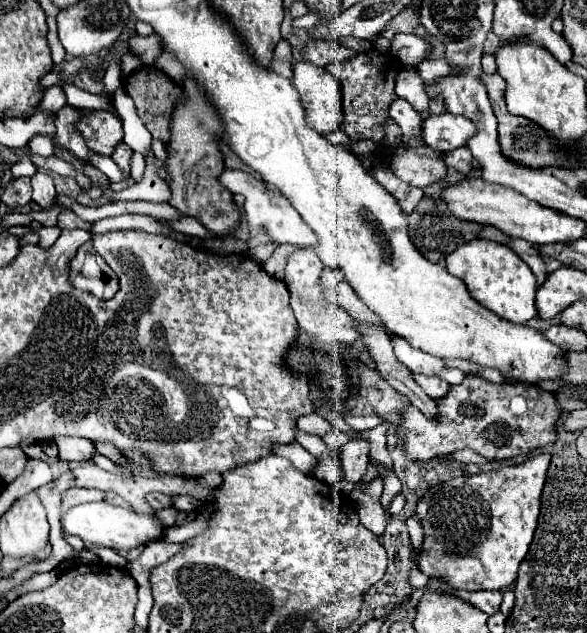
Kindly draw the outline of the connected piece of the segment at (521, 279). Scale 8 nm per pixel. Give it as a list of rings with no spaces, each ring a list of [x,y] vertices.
[[[473,239],[469,243],[459,245],[453,253],[445,257],[445,261],[447,271],[467,285],[471,297],[489,311],[493,311],[495,315],[499,315],[501,319],[521,325],[537,315],[535,311],[537,283],[533,271],[507,245],[487,239]]]

